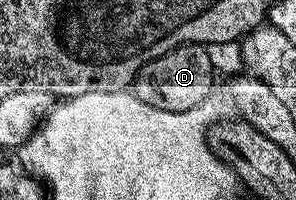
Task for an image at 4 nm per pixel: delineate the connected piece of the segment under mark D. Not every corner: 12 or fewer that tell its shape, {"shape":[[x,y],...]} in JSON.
{"shape":[[182,44],[135,75],[133,95],[162,112],[208,103],[215,64]]}

